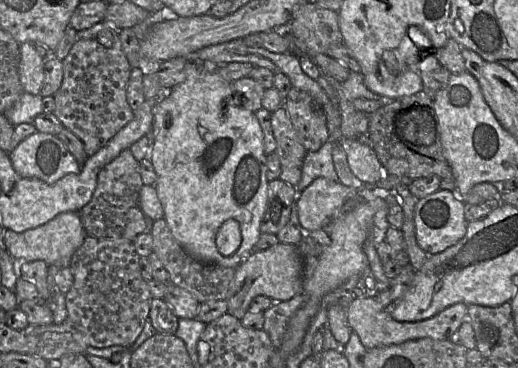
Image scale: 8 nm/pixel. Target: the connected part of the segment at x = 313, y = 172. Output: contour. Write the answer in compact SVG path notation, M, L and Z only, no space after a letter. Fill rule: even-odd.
M327 141L315 152L306 152L300 182L295 186L298 191L302 191L315 179L322 177L337 182L338 176L334 169L332 159L333 142Z

